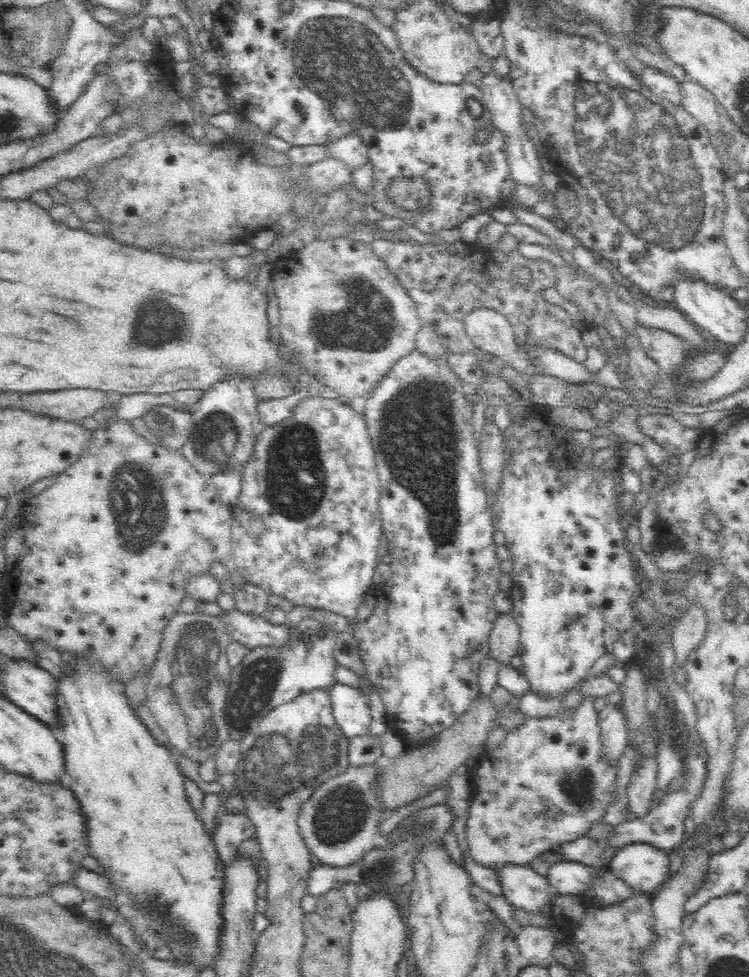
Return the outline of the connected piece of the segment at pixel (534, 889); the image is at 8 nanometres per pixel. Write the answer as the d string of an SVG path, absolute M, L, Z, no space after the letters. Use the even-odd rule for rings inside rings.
M496 864L490 868L489 873L496 876L501 896L514 909L520 907L526 911L538 911L553 901L555 893L545 877L536 873L528 864Z

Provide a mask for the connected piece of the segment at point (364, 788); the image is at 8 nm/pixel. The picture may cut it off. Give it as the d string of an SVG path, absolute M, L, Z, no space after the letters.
M379 758L360 766L348 764L339 774L324 779L314 794L301 804L296 827L310 856L321 863L343 867L360 861L378 846L384 812L390 811L385 806L380 782L384 761Z

